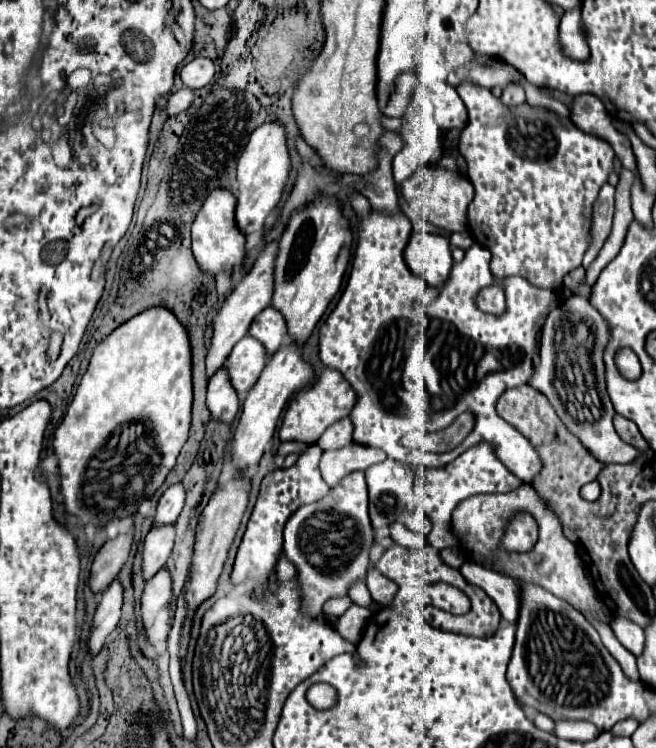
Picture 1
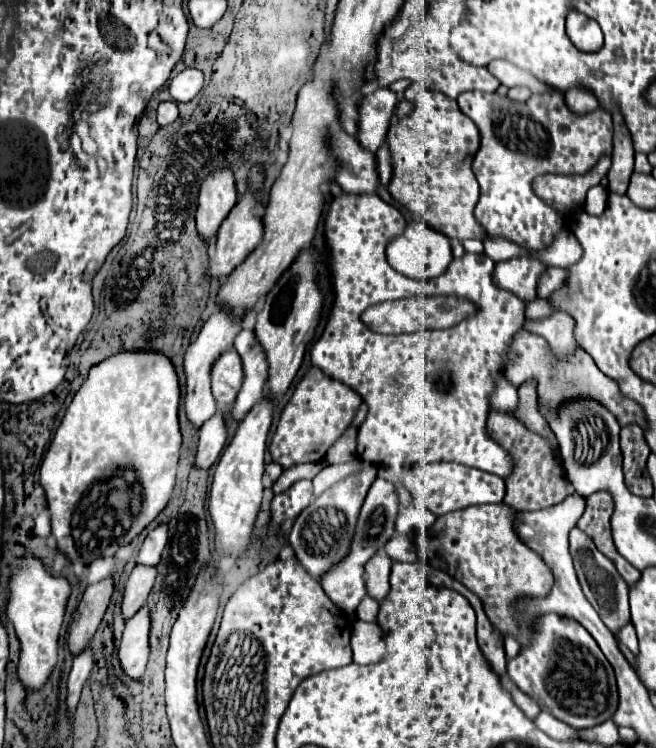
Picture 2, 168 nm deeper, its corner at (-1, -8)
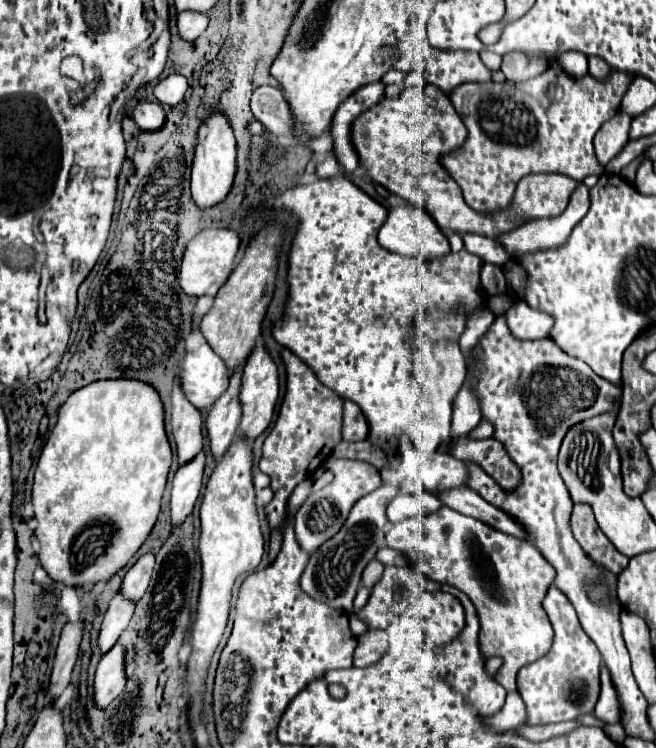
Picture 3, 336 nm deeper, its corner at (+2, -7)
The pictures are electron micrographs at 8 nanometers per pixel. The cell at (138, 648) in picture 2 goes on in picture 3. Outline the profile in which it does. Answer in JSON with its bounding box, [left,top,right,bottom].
[95,643,125,707]

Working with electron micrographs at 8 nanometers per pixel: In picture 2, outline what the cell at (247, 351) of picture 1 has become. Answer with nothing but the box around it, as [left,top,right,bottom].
[210,350,240,406]

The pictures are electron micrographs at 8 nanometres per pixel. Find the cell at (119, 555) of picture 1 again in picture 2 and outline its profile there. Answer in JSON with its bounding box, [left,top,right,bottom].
[68,578,114,656]

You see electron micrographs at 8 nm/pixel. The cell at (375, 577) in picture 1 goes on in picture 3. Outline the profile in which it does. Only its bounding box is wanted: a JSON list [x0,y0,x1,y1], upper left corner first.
[363,559,385,587]

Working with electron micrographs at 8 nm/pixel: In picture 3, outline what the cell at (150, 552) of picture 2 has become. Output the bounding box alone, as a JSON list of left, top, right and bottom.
[121,553,155,601]

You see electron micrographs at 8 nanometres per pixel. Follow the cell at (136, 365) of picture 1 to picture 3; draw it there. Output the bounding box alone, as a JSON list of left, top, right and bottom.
[33,379,173,587]

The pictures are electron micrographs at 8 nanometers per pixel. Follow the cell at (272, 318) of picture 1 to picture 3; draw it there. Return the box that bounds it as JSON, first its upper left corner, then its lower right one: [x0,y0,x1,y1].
[205,369,243,459]

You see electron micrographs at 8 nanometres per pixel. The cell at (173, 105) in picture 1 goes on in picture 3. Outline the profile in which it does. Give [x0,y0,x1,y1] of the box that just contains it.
[133,103,165,131]

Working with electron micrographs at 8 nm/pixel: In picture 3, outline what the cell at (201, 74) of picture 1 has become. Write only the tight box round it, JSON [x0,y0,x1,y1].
[155,73,189,105]

